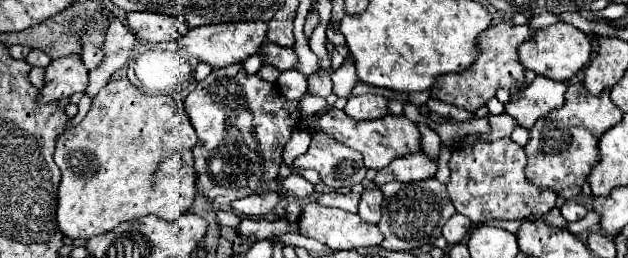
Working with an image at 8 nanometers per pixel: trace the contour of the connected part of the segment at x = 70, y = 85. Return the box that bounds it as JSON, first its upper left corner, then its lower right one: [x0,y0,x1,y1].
[38,57,88,103]

